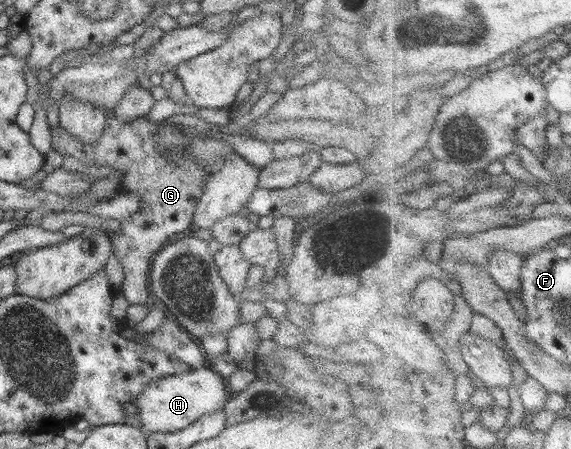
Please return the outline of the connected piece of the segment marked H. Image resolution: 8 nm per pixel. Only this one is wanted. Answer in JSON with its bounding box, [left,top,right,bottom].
[133,366,230,433]

